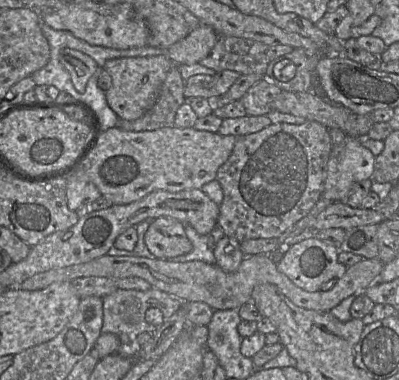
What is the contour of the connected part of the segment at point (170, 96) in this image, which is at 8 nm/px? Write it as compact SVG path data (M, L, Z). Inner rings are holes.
M172 65L150 109L136 120L119 119L116 127L132 132L174 127L176 111L185 102L184 87L178 66Z

